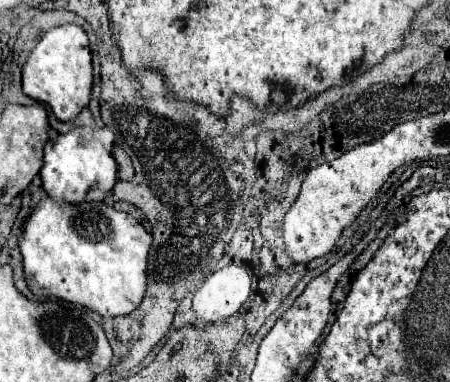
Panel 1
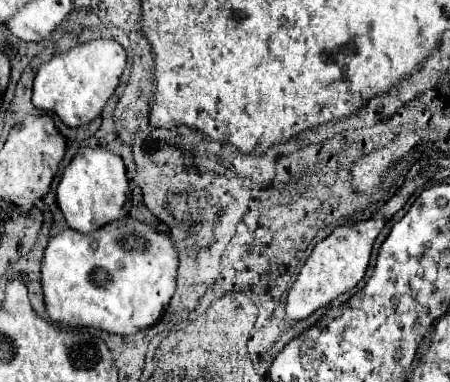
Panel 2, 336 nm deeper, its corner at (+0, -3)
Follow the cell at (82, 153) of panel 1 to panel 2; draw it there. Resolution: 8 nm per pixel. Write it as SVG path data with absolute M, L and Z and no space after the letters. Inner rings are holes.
M84 147L84 155L78 153L70 161L58 183L56 197L68 227L86 235L96 233L100 227L116 219L124 219L132 207L126 167L118 155L114 155L104 147L96 147L96 149Z

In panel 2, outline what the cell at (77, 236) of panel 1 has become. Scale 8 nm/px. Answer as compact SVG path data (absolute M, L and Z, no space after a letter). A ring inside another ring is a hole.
M124 217L94 235L66 229L50 239L42 261L42 289L52 321L130 335L154 325L176 289L178 251L166 233Z

